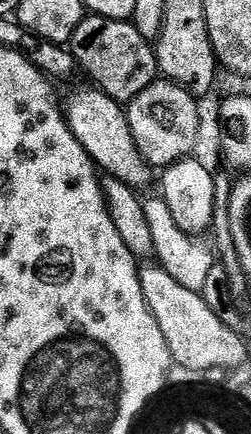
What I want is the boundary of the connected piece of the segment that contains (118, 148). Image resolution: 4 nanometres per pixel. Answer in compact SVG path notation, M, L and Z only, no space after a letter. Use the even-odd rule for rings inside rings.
M96 88L88 89L75 91L69 98L69 107L66 105L63 110L75 140L79 140L79 144L102 171L105 169L106 175L123 180L123 184L128 186L142 188L152 180L154 171L131 136L128 113L122 103L111 100L111 96Z

